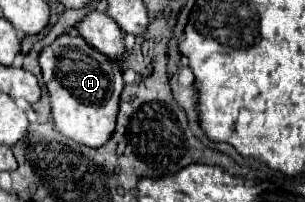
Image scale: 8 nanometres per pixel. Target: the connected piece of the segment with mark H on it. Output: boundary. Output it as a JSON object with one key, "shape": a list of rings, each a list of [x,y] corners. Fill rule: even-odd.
{"shape":[[[66,32],[38,54],[44,84],[50,96],[54,130],[58,134],[92,148],[106,144],[116,126],[118,98],[122,92],[122,70],[106,54],[94,50],[80,34]]]}

